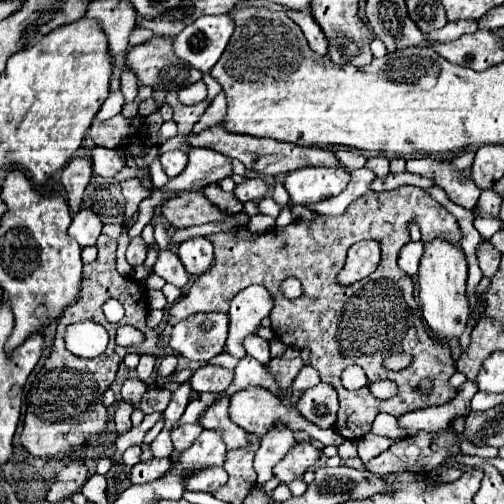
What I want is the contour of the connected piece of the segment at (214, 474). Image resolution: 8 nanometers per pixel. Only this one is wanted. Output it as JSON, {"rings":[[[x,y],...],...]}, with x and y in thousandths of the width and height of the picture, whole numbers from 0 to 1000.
{"rings":[[[440,927],[425,931],[401,931],[401,938],[385,938],[377,954],[369,954],[369,966],[377,974],[405,974],[405,978],[429,978],[440,962],[448,962],[452,938]]]}

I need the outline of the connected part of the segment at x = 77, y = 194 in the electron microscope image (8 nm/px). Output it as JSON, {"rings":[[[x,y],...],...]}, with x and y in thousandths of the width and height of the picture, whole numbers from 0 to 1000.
{"rings":[[[151,312],[143,315],[131,335],[123,339],[123,367],[135,383],[135,403],[139,403],[139,419],[151,423],[163,399],[163,383],[171,375],[171,367],[179,363],[183,351],[183,319],[179,312]]]}

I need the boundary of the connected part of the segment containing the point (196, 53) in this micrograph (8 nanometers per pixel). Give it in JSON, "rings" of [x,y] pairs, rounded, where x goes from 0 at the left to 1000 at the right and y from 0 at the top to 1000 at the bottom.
{"rings":[[[405,30],[345,77],[345,105],[393,141],[417,141],[437,117],[456,69],[460,69],[456,30]]]}

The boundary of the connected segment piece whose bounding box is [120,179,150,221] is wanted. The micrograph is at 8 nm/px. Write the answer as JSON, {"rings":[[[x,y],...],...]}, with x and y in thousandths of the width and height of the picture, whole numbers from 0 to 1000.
{"rings":[[[254,355],[254,359],[242,359],[242,383],[246,383],[246,395],[250,395],[250,423],[246,423],[246,438],[258,438],[266,431],[266,423],[274,419],[274,407],[282,395],[298,391],[298,379],[290,379],[278,359],[270,355]]]}

